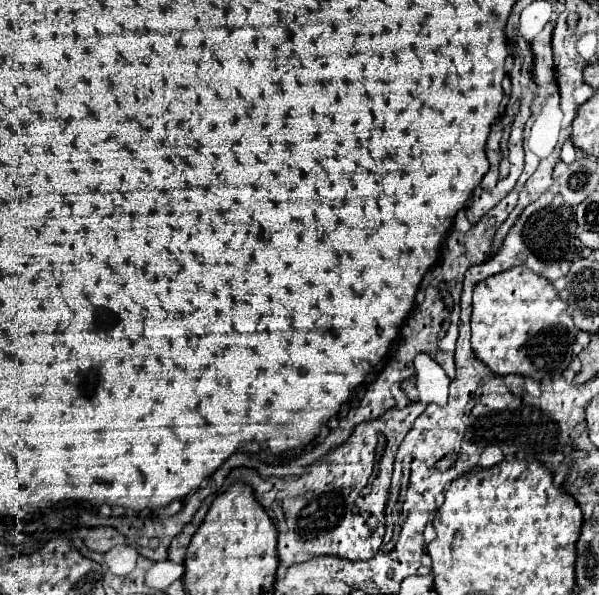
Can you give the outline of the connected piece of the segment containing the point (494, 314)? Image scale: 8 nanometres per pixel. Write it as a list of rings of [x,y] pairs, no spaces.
[[[514,267],[510,271],[488,277],[486,281],[474,287],[472,301],[472,349],[476,357],[490,367],[498,375],[518,373],[524,377],[532,377],[536,381],[550,379],[562,373],[572,361],[572,345],[576,341],[578,329],[568,313],[566,301],[560,299],[558,291],[552,287],[548,279],[530,271],[528,267]]]

